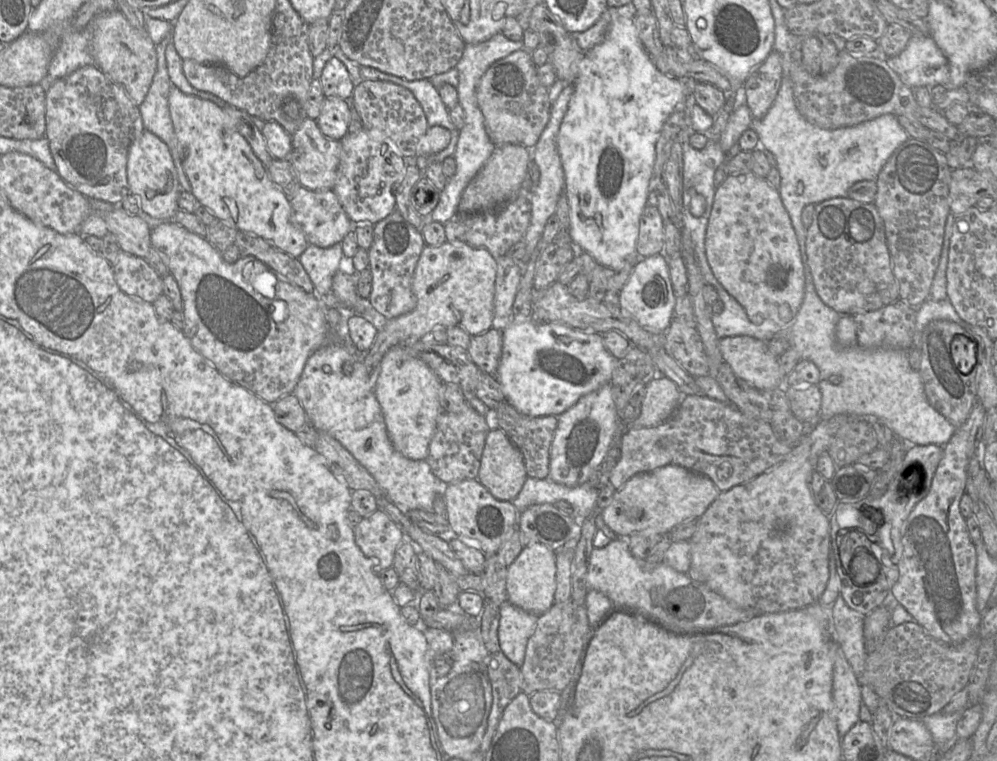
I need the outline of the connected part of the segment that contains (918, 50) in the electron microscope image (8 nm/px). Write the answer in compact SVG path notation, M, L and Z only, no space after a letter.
M912 36L897 56L885 58L888 66L910 88L947 85L950 79L948 60L928 36Z

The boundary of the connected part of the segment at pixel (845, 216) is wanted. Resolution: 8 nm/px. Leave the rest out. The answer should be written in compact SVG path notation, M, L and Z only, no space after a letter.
M847 197L816 204L805 247L818 296L839 314L878 310L900 298L884 225L874 204Z

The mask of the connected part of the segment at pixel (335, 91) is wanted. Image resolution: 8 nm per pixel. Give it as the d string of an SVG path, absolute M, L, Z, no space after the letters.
M332 57L327 61L319 80L325 97L351 99L355 83L339 59Z

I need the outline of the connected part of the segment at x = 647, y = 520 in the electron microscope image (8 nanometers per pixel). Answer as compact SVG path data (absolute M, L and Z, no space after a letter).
M666 465L630 478L619 490L614 492L611 502L600 510L600 514L606 525L620 537L629 537L632 534L660 534L666 536L678 525L697 520L720 493L708 477L679 465Z

